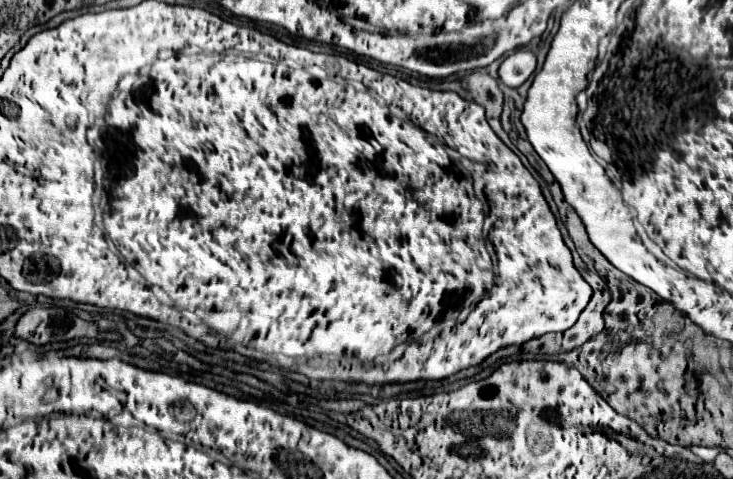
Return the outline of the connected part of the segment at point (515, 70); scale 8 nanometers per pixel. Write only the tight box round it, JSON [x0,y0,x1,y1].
[499,50,537,88]

